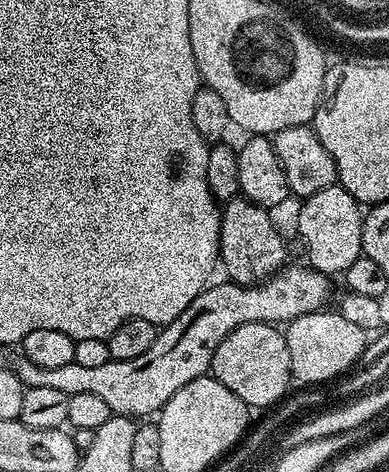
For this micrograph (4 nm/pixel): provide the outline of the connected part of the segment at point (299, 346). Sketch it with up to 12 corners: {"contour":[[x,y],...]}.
{"contour":[[335,310],[284,331],[293,376],[324,383],[361,362],[366,333]]}

